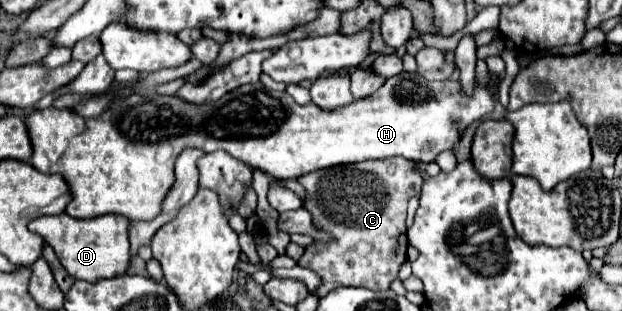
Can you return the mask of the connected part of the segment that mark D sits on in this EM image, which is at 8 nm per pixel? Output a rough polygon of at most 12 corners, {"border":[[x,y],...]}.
{"border":[[39,217],[41,235],[75,279],[125,275],[127,217]]}

